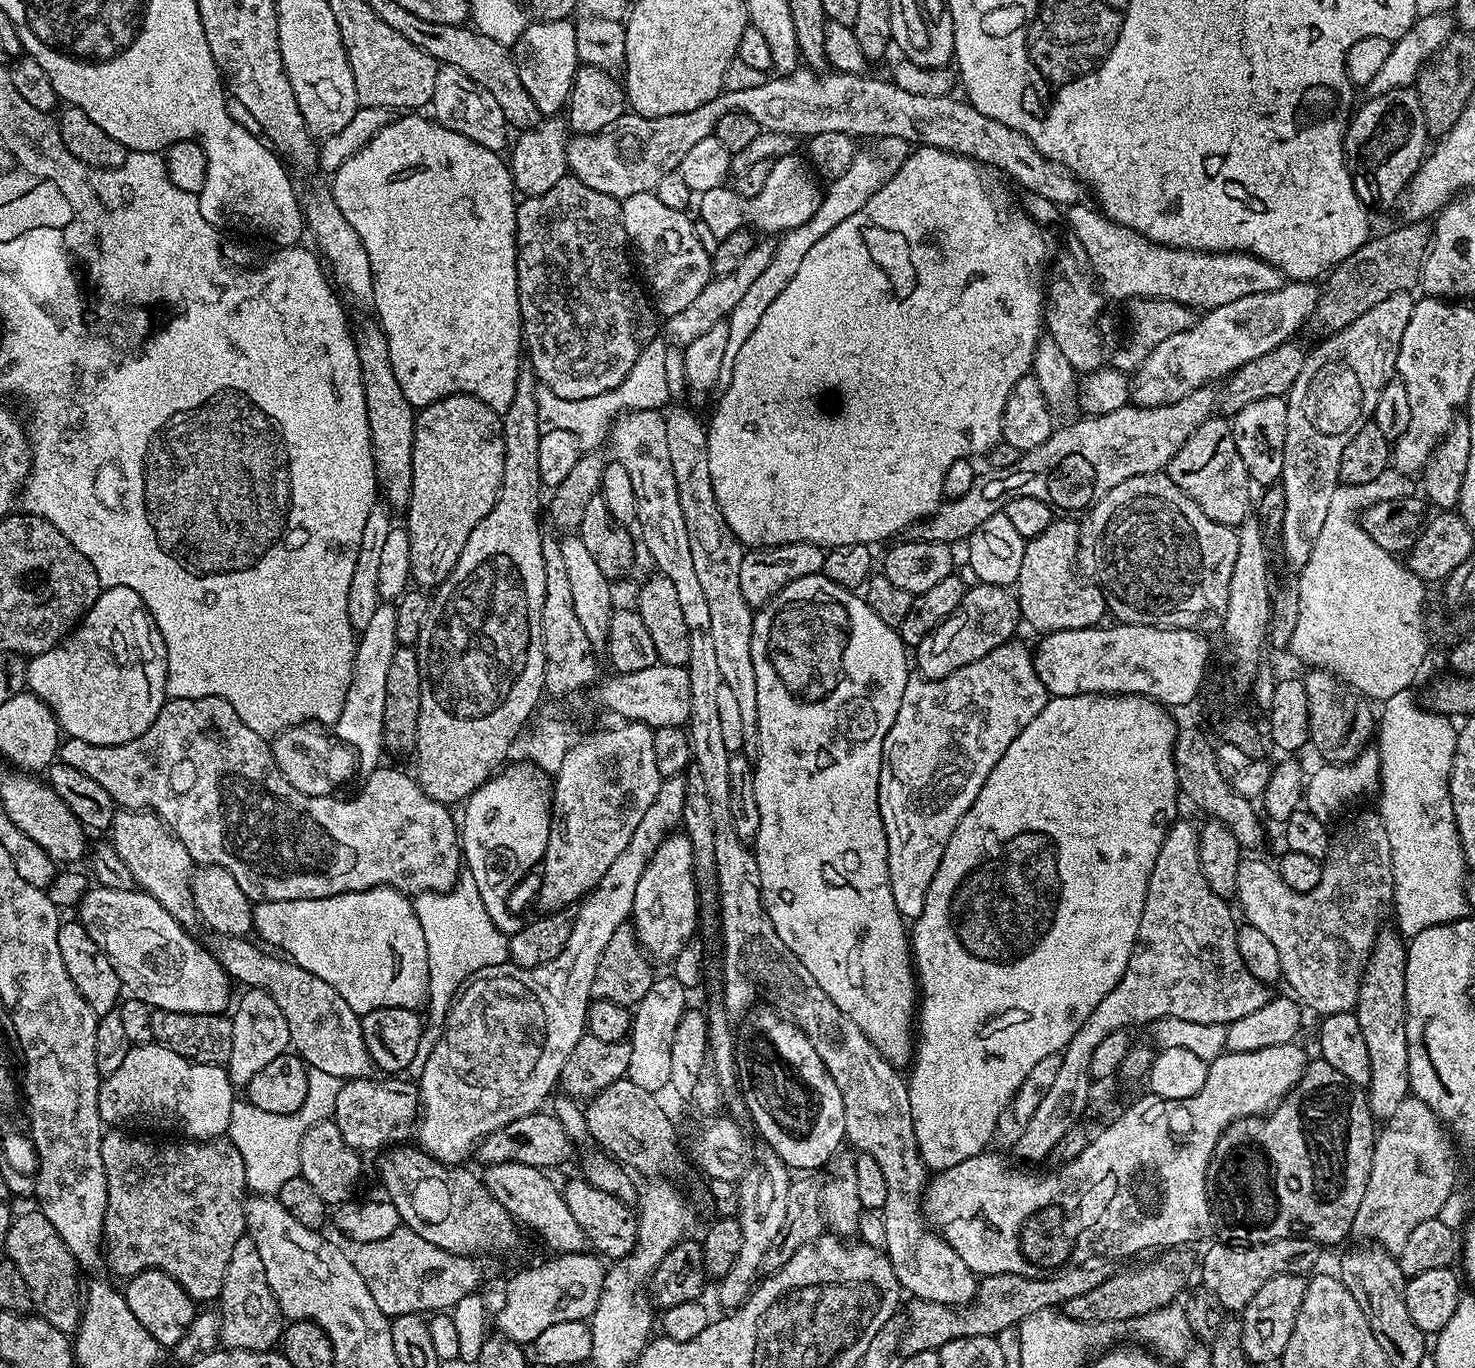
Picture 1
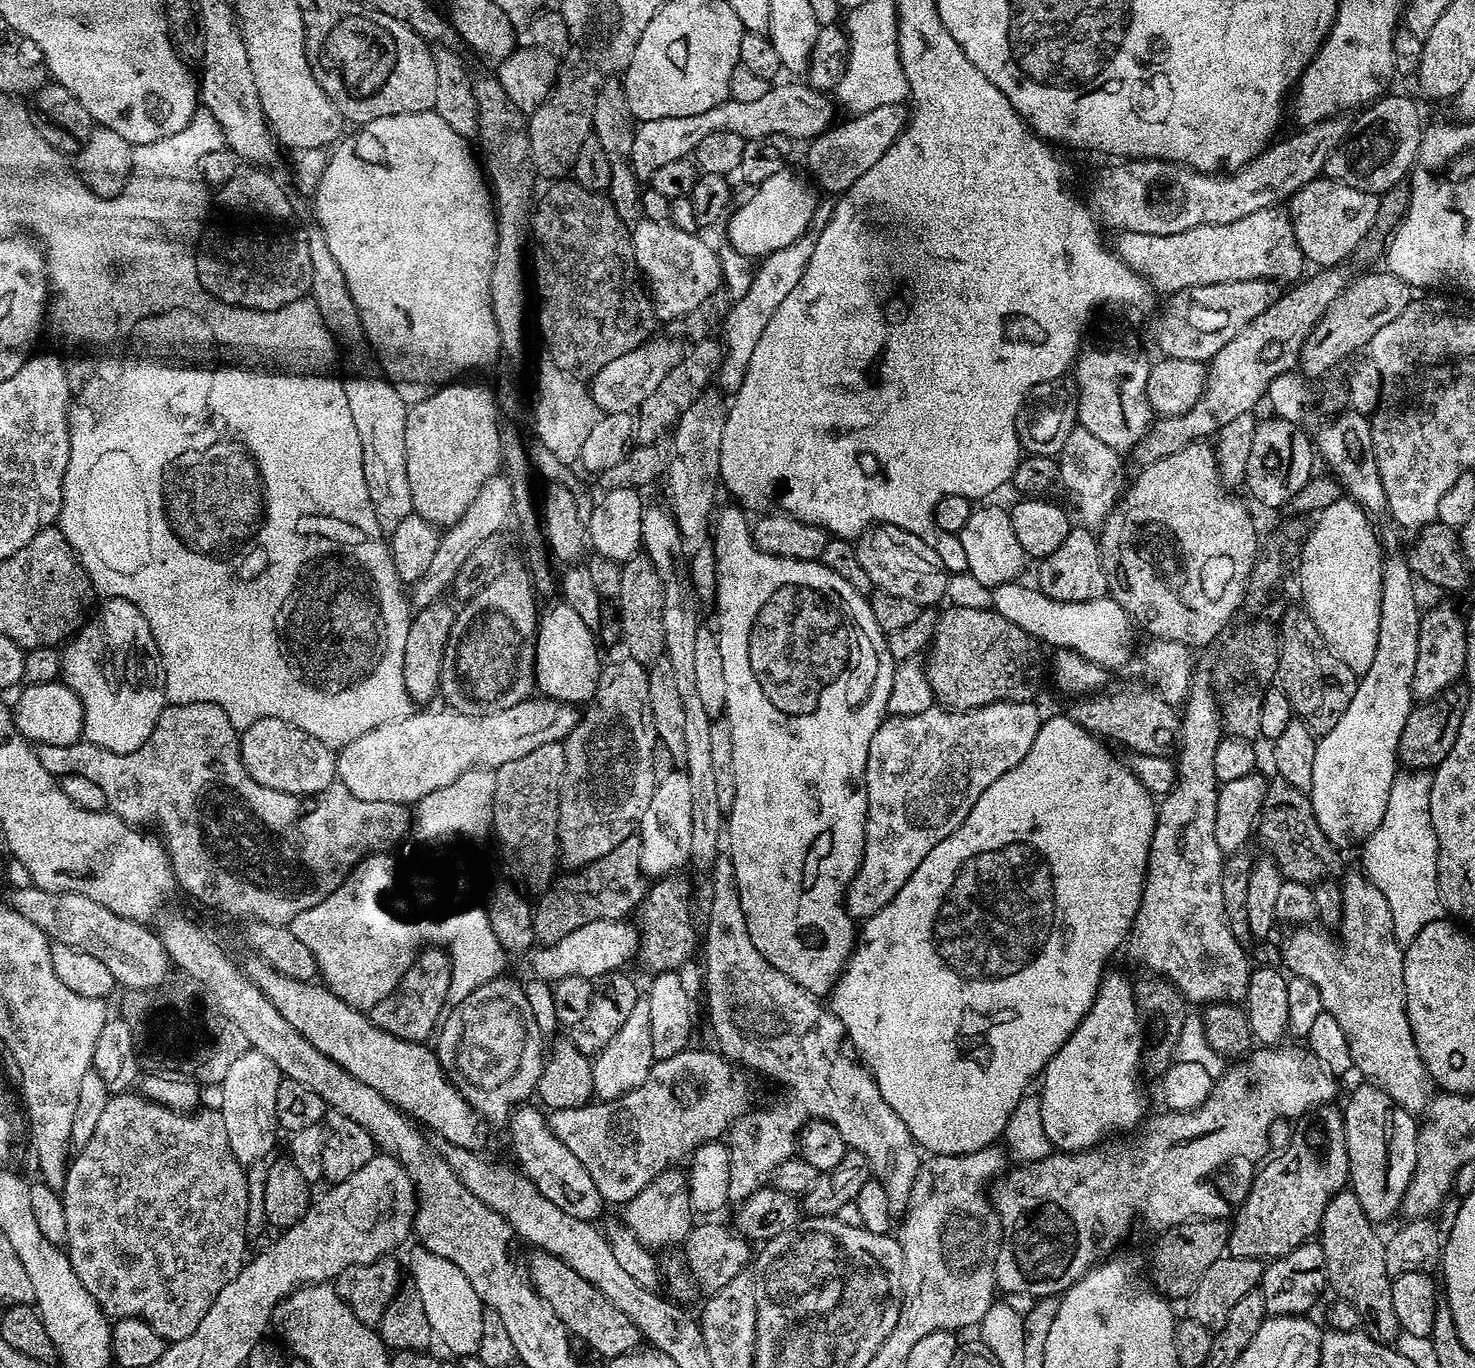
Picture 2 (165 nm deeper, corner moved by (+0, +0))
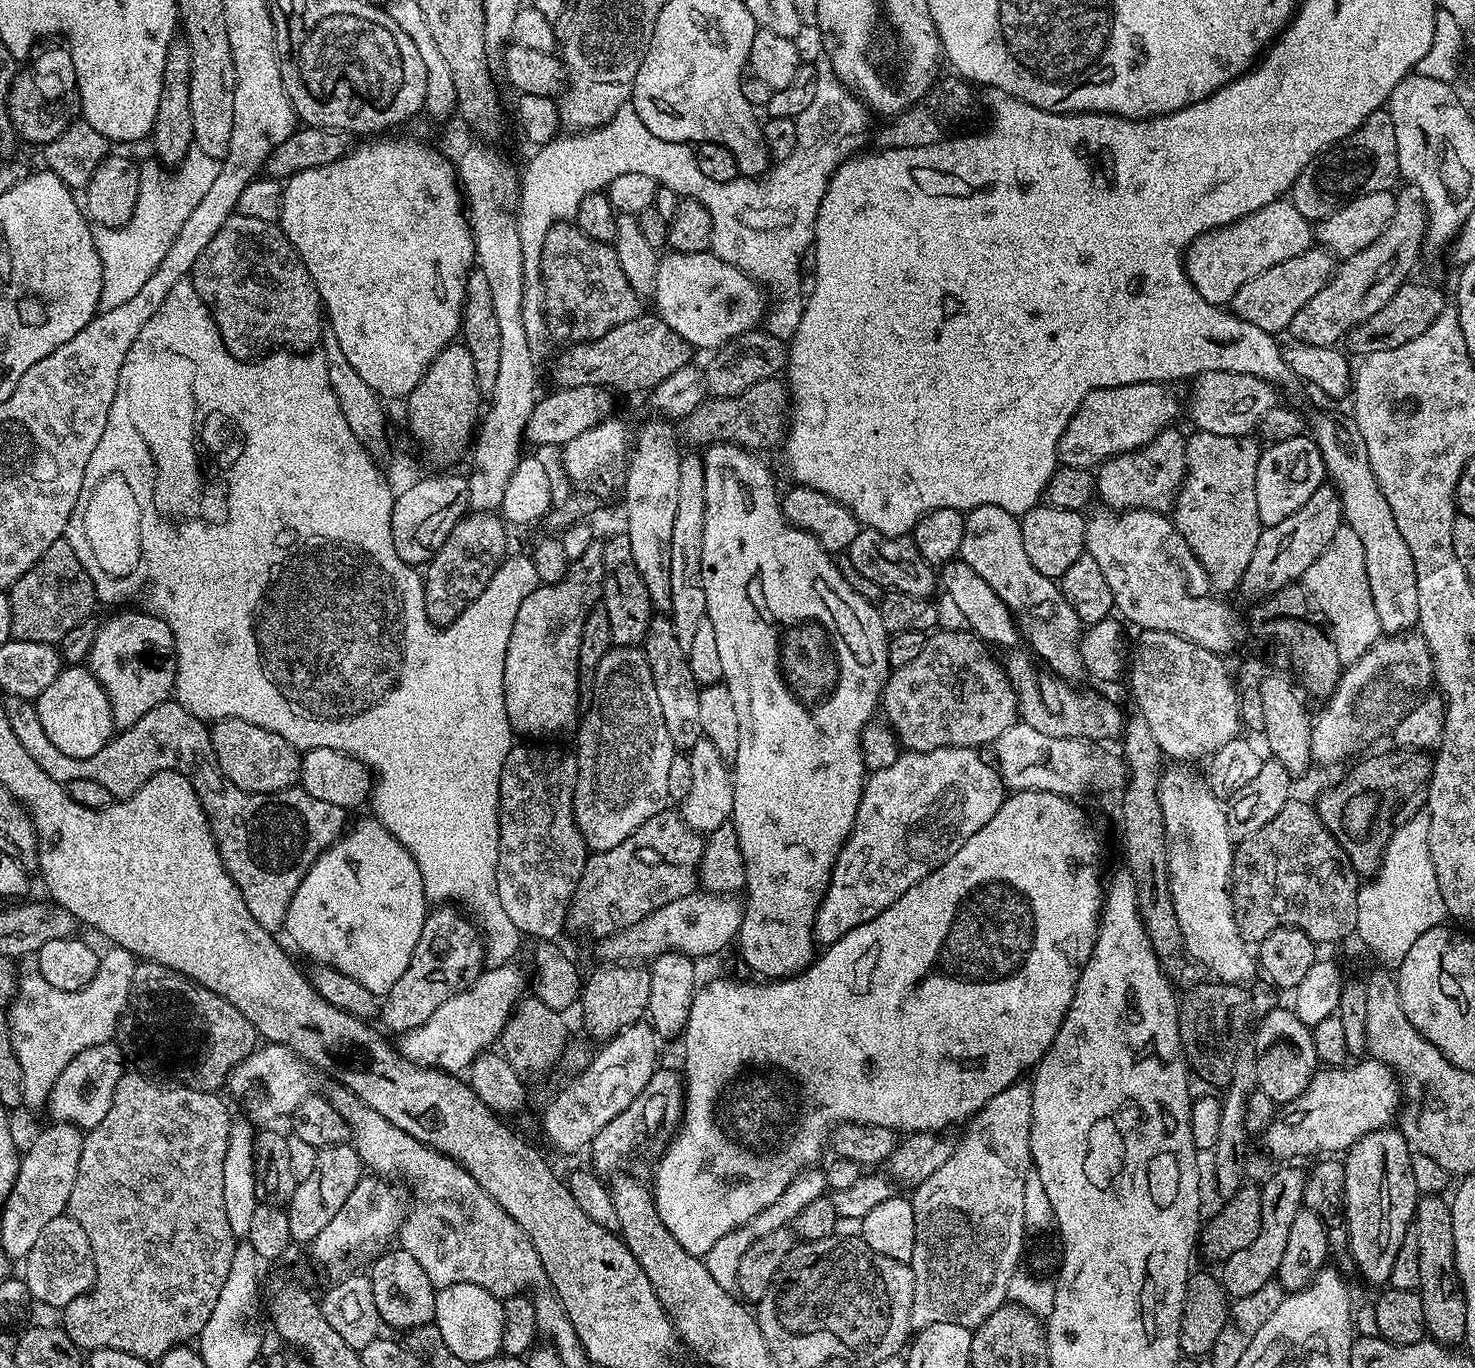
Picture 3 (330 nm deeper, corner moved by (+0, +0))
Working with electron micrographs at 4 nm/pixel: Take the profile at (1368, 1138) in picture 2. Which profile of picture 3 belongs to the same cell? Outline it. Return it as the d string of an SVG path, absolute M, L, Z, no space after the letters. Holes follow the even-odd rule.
M1399 1127L1379 1128L1366 1134L1354 1146L1349 1148L1343 1157L1344 1165L1344 1207L1342 1215L1346 1221L1346 1248L1352 1251L1352 1260L1360 1271L1360 1276L1368 1284L1388 1284L1390 1269L1394 1266L1394 1258L1398 1254L1398 1246L1402 1246L1402 1238L1413 1227L1416 1214L1418 1191L1411 1170L1413 1149Z

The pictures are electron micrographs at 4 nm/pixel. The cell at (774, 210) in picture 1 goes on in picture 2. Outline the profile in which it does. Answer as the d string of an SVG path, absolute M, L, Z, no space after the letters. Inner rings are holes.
M788 169L774 174L753 191L746 204L731 213L733 216L727 221L728 238L740 255L758 260L807 235L806 230L818 210L818 198L813 188L794 172Z

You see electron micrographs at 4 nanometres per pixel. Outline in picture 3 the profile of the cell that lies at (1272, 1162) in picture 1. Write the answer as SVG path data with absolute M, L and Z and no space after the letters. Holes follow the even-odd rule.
M1280 1166L1276 1173L1262 1184L1262 1226L1258 1230L1258 1238L1246 1246L1246 1250L1238 1250L1238 1254L1230 1254L1219 1265L1218 1279L1225 1292L1232 1298L1246 1298L1246 1294L1255 1294L1266 1282L1276 1280L1278 1266L1282 1266L1282 1253L1286 1251L1286 1238L1290 1238L1290 1226L1294 1222L1294 1214L1304 1207L1305 1173L1299 1172L1296 1166Z

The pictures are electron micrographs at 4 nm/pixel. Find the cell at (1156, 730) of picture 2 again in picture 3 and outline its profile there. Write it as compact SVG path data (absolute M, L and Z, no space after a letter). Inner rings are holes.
M1009 651L1009 656L1003 657L1002 667L1016 692L1016 710L1023 724L1034 726L1034 730L1041 734L1050 734L1050 738L1093 742L1116 740L1123 733L1126 712L1114 701L1096 692L1079 692L1076 686L1053 674L1047 667L1036 668L1037 661L1027 651L1020 651Z

